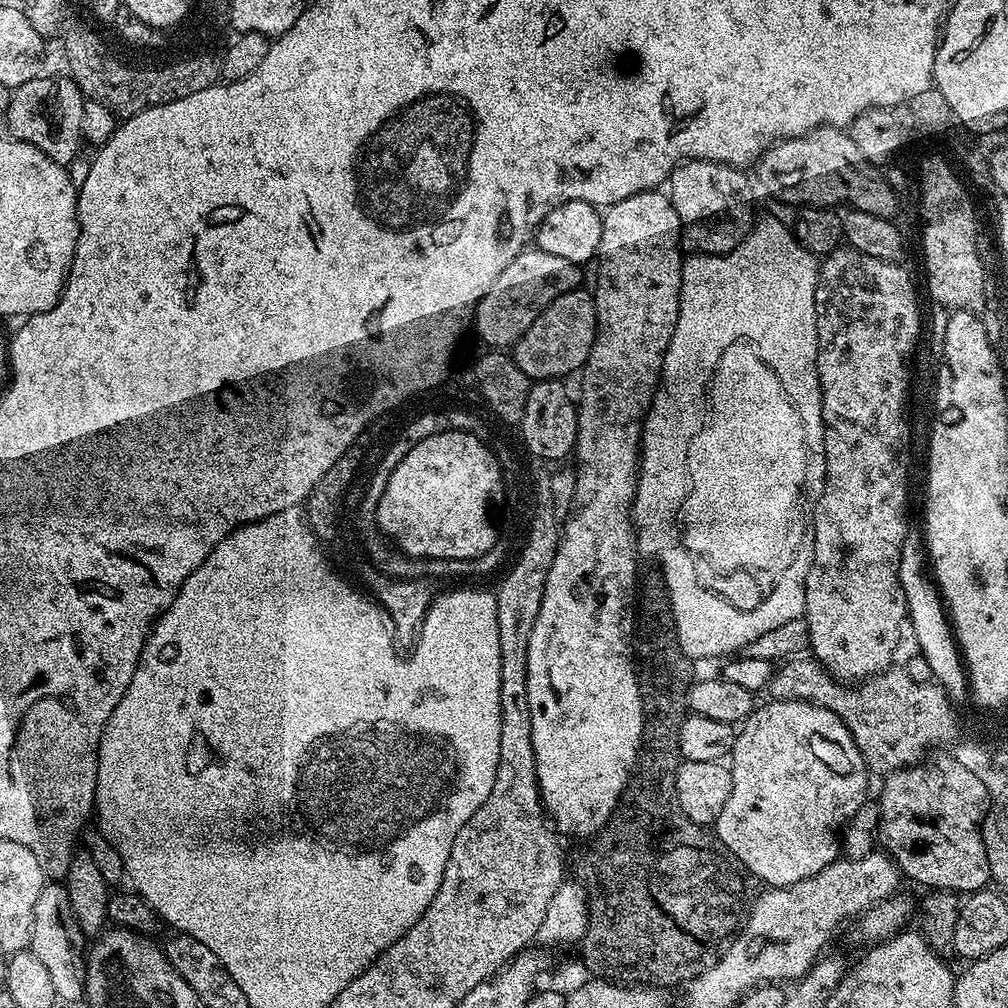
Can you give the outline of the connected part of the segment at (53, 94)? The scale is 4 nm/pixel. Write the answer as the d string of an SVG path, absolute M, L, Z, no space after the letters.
M40 74L29 75L32 76L29 80L24 80L17 88L11 89L12 97L6 113L6 119L8 119L7 135L11 139L21 140L38 150L42 150L42 154L46 154L54 162L65 166L71 165L71 160L79 154L80 144L82 145L82 110L85 98L80 93L80 88L69 83L68 78L62 78L58 74L52 74L52 76L36 75Z

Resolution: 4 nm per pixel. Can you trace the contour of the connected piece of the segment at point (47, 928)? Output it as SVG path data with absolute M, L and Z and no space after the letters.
M60 882L45 883L42 894L38 894L38 902L34 902L34 926L30 951L38 954L39 960L46 965L57 1001L64 1003L65 1000L68 1004L76 1004L79 1000L81 1003L85 999L88 957L84 940L86 934L74 918L67 887Z

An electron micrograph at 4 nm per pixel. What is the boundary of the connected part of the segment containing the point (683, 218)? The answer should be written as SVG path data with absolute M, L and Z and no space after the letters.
M686 160L668 175L666 192L680 219L682 244L689 253L705 256L723 256L734 250L748 236L754 227L752 216L752 184L744 168L723 164L713 160Z

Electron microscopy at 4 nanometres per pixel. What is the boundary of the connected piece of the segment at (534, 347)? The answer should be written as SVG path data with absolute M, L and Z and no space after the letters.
M587 287L572 288L566 294L554 298L550 306L534 318L519 340L511 345L510 355L529 380L559 380L571 372L579 373L588 360L596 337L596 301Z

